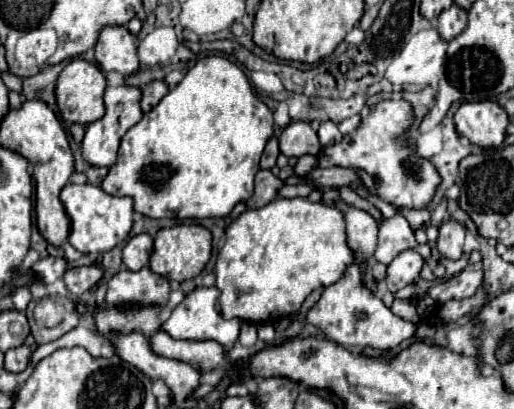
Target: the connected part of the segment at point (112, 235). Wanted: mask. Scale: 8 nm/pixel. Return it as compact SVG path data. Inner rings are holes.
M68 181L61 191L61 201L71 217L69 243L81 253L105 253L127 239L133 227L133 201L131 197L111 197L101 187L89 182L76 184Z

